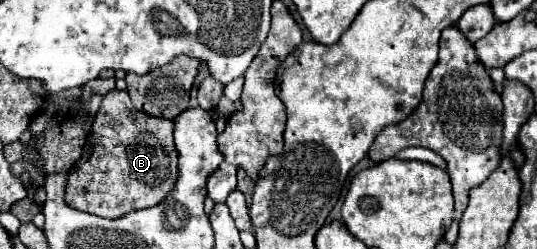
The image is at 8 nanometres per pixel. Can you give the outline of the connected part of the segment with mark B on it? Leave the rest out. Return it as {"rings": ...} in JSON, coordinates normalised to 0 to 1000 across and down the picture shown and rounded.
{"rings":[[[212,357],[197,373],[153,631],[127,687],[123,815],[145,847],[197,880],[220,880],[242,847],[294,823],[331,711],[320,526],[324,494],[317,478],[279,470],[250,438],[235,365]]]}

